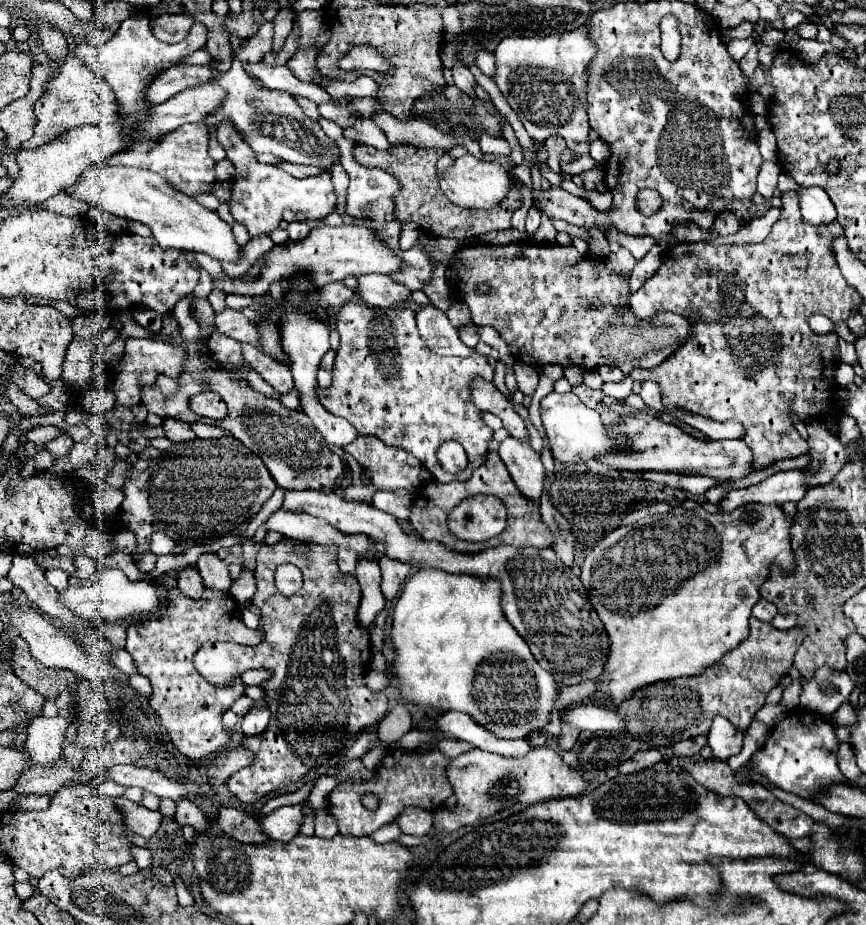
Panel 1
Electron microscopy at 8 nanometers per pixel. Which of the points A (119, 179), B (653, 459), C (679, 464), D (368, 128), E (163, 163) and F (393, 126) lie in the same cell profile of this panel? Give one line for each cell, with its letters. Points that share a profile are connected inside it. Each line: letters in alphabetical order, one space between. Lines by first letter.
A
B C
D
E
F

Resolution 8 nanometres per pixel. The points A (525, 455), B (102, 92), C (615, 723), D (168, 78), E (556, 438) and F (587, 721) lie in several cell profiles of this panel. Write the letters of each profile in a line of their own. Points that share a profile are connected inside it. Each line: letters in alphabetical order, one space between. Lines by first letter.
A
B
C F
D
E

